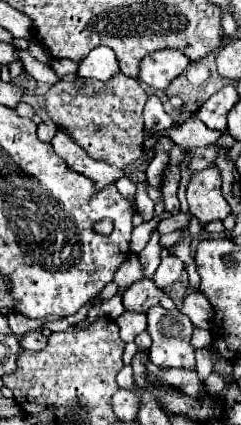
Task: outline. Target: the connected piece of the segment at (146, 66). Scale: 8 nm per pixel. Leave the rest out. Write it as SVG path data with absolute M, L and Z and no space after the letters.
M164 49L158 53L150 53L142 59L138 79L154 89L166 89L172 79L176 79L186 67L190 65L190 59L184 53L178 53L176 49Z

